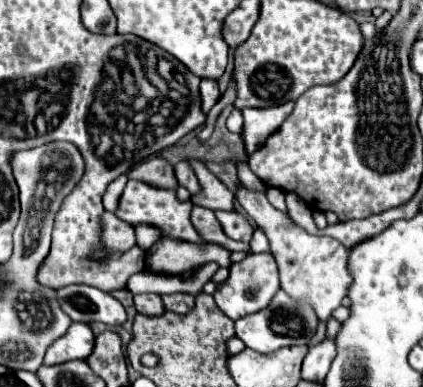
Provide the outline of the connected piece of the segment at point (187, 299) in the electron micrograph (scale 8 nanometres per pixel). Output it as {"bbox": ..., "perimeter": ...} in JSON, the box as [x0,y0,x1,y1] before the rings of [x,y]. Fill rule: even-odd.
{"bbox":[162,293,196,313],"perimeter":[[[172,293],[172,295],[162,295],[164,309],[166,311],[176,311],[176,313],[188,313],[194,307],[196,295],[190,293]]]}

